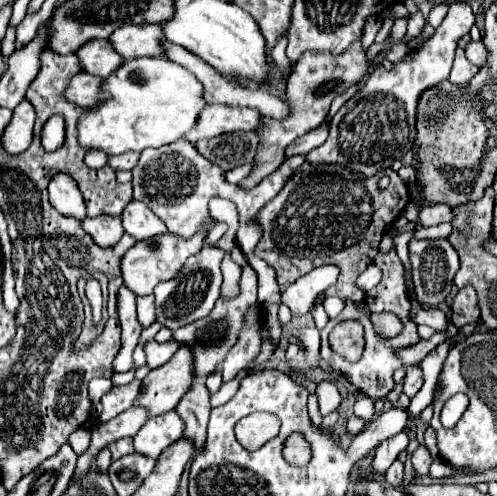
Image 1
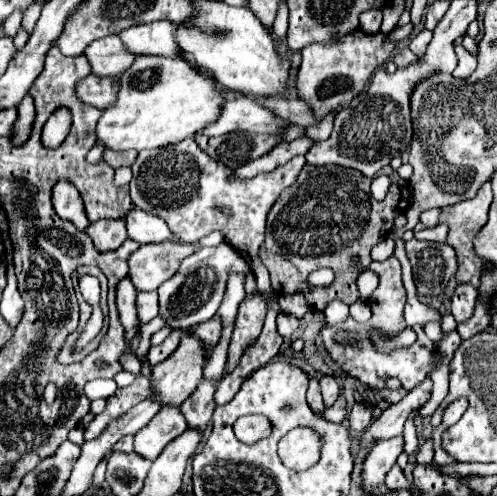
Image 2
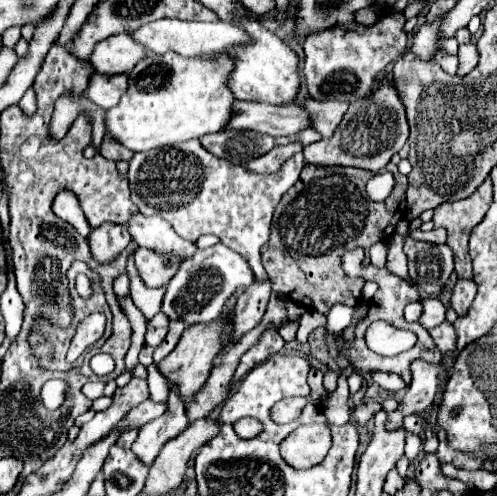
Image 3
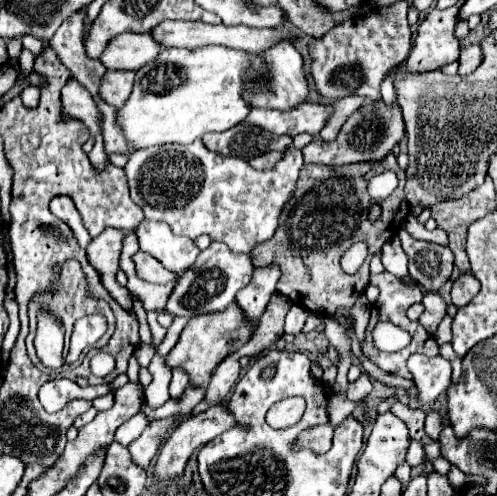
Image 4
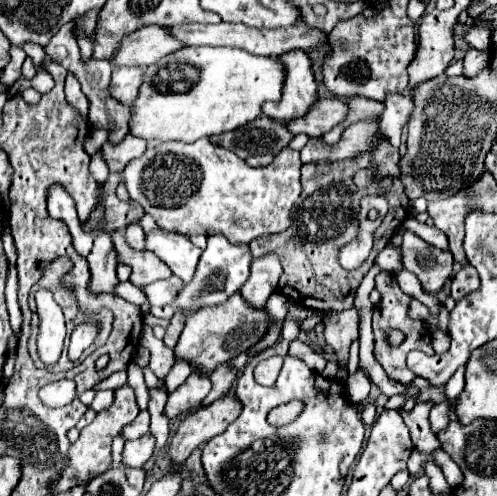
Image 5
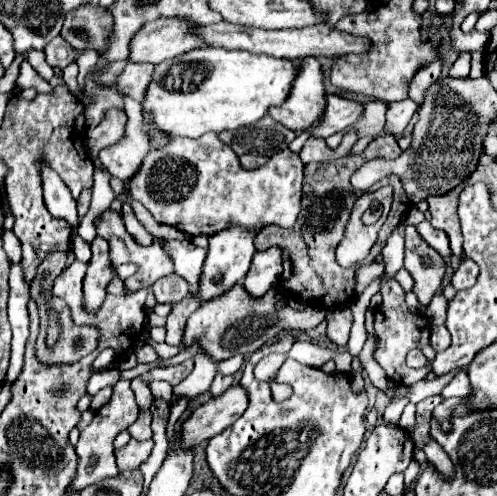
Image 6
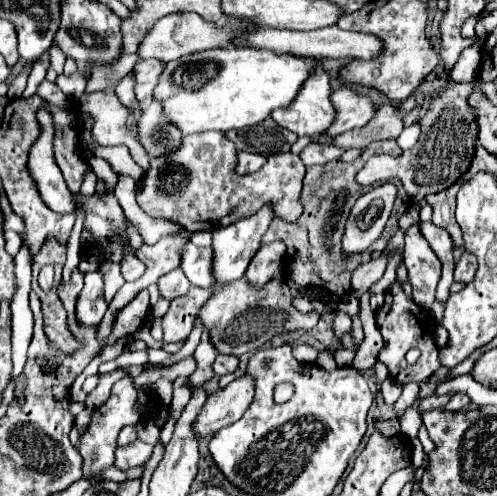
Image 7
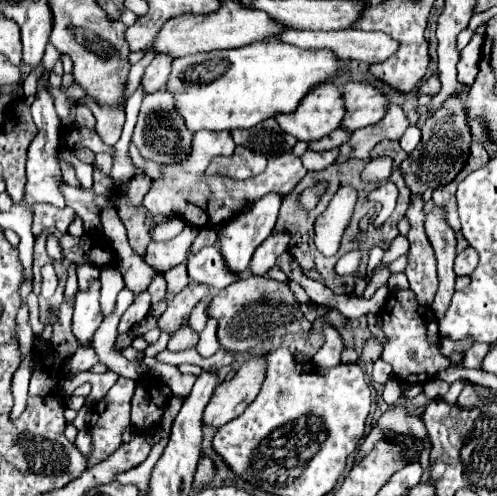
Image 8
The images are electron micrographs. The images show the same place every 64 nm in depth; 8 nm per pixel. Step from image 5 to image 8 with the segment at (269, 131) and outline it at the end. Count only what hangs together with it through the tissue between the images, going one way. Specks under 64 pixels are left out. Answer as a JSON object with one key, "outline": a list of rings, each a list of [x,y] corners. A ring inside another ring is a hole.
{"outline":[[[268,118],[248,130],[232,130],[230,134],[238,146],[250,148],[266,158],[290,152],[296,144],[296,138],[288,136],[288,132],[284,132],[274,118]]]}

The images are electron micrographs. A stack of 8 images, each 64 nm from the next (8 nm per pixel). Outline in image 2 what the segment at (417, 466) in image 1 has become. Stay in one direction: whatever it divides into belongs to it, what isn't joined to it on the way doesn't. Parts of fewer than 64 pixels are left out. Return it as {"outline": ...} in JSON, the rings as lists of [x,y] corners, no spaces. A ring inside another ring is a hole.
{"outline":[[[426,440],[426,442],[418,448],[418,452],[416,452],[416,464],[430,466],[430,464],[432,464],[432,454],[434,454],[434,450],[432,450],[432,440]]]}

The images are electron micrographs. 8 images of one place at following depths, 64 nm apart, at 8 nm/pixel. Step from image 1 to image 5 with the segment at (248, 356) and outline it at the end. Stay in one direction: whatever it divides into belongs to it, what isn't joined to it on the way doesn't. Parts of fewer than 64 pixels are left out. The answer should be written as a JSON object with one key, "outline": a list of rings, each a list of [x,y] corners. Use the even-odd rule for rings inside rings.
{"outline":[[[266,254],[252,262],[252,272],[248,282],[240,288],[240,296],[252,308],[264,308],[268,296],[276,290],[282,274],[282,266],[276,254]]]}

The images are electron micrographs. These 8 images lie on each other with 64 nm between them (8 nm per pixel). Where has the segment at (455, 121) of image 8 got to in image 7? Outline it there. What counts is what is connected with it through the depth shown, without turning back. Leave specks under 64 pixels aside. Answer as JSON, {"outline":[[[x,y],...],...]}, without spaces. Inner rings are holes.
{"outline":[[[480,80],[474,82],[452,82],[446,84],[440,92],[432,94],[430,108],[426,110],[424,118],[420,120],[420,138],[414,144],[412,150],[404,150],[404,154],[396,160],[392,156],[372,156],[364,168],[356,174],[356,182],[360,186],[376,186],[376,182],[386,182],[386,178],[400,178],[406,194],[420,202],[424,196],[446,190],[452,186],[468,168],[472,162],[472,156],[476,152],[476,138],[478,138],[478,124],[472,106],[468,104],[468,96],[472,94],[474,86],[480,84]]]}

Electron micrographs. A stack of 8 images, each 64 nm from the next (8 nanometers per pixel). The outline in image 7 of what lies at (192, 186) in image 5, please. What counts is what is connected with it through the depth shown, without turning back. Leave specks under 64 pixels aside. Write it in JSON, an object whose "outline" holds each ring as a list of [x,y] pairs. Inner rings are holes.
{"outline":[[[202,132],[202,134],[184,136],[184,140],[176,152],[170,152],[168,156],[152,156],[150,158],[150,168],[146,170],[146,174],[142,178],[142,188],[136,192],[136,202],[152,218],[172,220],[188,232],[218,230],[222,226],[230,226],[236,220],[252,216],[266,204],[272,206],[276,218],[282,218],[284,222],[294,222],[302,214],[302,204],[300,204],[302,178],[304,178],[304,164],[292,152],[280,152],[280,154],[272,156],[268,160],[268,166],[262,166],[260,172],[240,176],[240,174],[236,174],[234,144],[222,132]]]}

